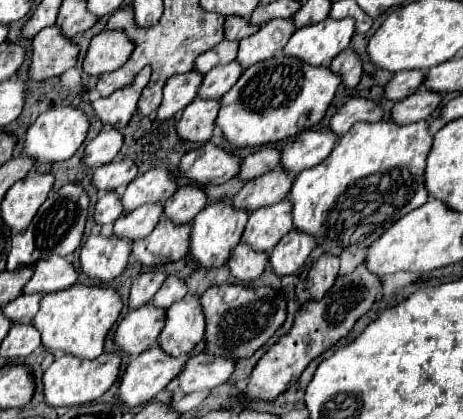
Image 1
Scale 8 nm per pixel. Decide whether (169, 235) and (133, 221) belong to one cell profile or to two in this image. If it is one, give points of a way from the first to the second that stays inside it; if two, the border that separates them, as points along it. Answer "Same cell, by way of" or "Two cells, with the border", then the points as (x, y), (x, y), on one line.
Two cells, with the border (134, 242), (150, 235), (151, 231), (157, 226), (157, 223), (164, 217)

